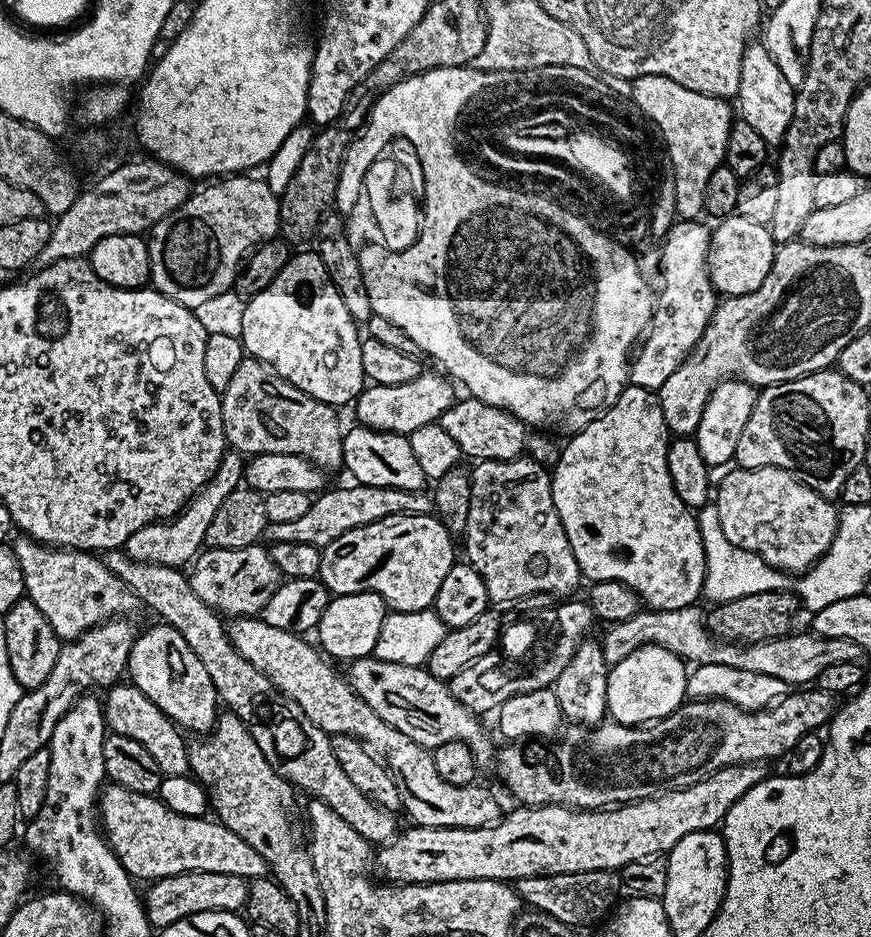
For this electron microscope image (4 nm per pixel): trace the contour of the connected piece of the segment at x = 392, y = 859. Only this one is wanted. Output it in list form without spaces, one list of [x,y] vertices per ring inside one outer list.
[[[738,763],[729,768],[718,770],[714,774],[710,774],[706,778],[702,778],[685,788],[675,788],[669,792],[662,792],[658,796],[651,796],[645,800],[635,800],[629,804],[618,804],[610,808],[563,808],[560,804],[516,806],[516,809],[509,816],[507,813],[507,815],[497,820],[495,824],[491,824],[488,828],[421,828],[419,826],[408,826],[405,832],[403,829],[399,834],[393,836],[391,840],[379,845],[375,849],[374,864],[375,867],[377,864],[384,871],[383,879],[393,884],[433,884],[434,882],[442,882],[443,880],[503,880],[505,882],[515,882],[522,878],[530,878],[531,876],[574,874],[575,872],[589,872],[590,870],[619,870],[638,858],[646,858],[650,854],[667,854],[671,852],[675,844],[682,842],[682,838],[686,838],[686,834],[707,832],[715,829],[723,821],[725,814],[730,810],[730,806],[734,806],[734,802],[738,802],[738,798],[742,798],[742,794],[746,794],[746,790],[750,790],[755,784],[765,780],[766,771],[764,772],[764,768],[765,765],[763,763]]]

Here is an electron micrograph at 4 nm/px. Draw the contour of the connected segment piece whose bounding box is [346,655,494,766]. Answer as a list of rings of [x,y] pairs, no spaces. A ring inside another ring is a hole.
[[[375,655],[363,656],[360,660],[351,661],[352,673],[346,679],[352,689],[359,694],[362,702],[382,718],[382,722],[390,722],[394,730],[402,730],[406,738],[418,742],[429,750],[442,746],[442,742],[461,740],[470,746],[477,765],[491,761],[494,756],[492,740],[484,736],[484,728],[480,725],[481,717],[470,711],[458,698],[454,698],[445,681],[434,678],[427,667],[406,666],[398,662],[386,662],[376,659]]]

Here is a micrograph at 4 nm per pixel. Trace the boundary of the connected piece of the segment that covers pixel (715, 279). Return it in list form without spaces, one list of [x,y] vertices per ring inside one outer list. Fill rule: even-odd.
[[[738,215],[723,217],[720,225],[712,228],[712,242],[708,249],[708,276],[721,297],[750,294],[766,282],[770,266],[776,257],[777,243],[772,238],[769,225],[750,222]]]

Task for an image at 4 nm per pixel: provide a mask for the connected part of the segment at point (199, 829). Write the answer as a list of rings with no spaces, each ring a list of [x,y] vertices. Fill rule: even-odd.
[[[109,783],[98,796],[98,824],[113,854],[137,881],[155,882],[183,872],[234,874],[247,881],[269,875],[266,858],[238,838],[234,830],[226,830],[215,818],[174,814],[159,798],[146,792],[131,792]]]

